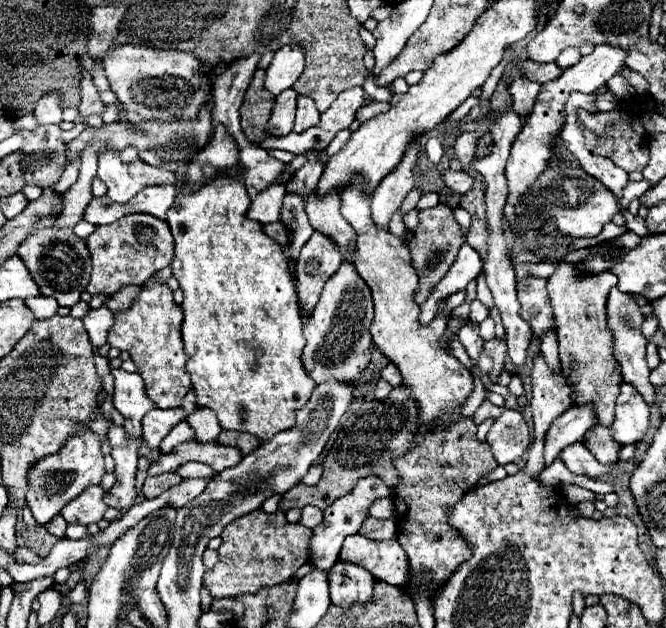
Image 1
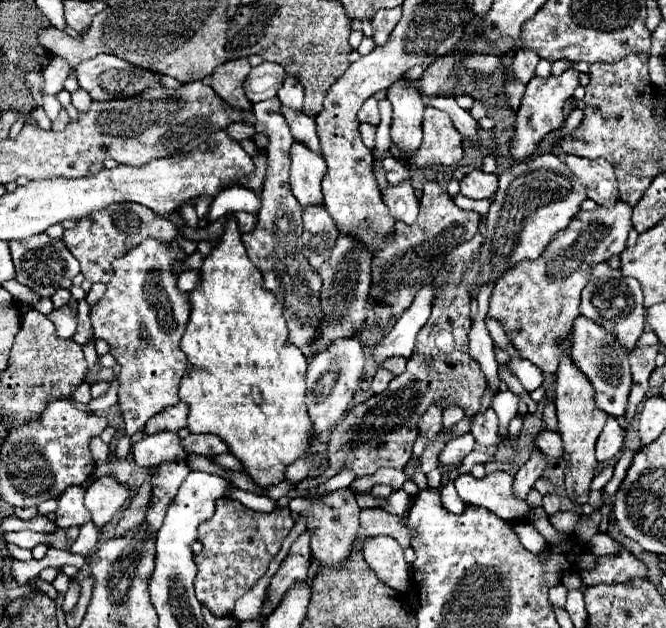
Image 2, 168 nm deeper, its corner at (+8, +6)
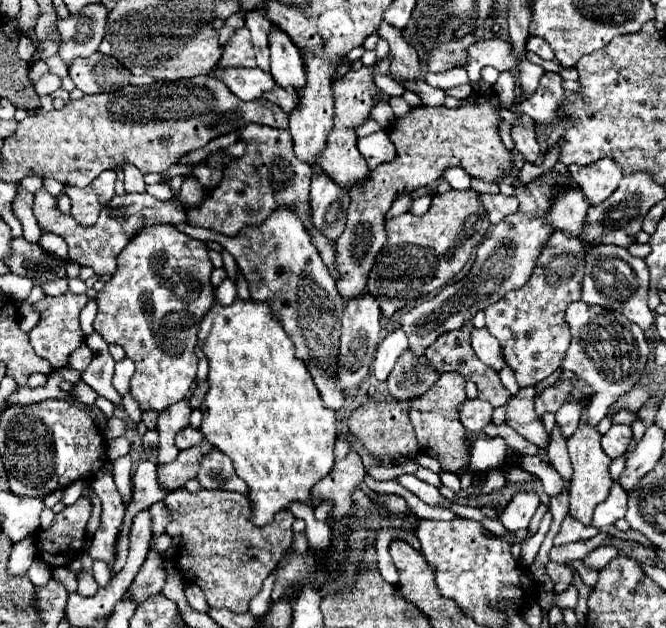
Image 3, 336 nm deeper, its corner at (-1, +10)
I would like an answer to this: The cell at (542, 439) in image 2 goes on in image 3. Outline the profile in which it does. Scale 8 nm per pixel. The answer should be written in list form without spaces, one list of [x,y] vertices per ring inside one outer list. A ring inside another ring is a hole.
[[[521,388],[515,396],[511,396],[507,406],[507,424],[515,428],[523,438],[533,442],[539,448],[547,448],[551,442],[549,432],[535,412],[535,388]]]

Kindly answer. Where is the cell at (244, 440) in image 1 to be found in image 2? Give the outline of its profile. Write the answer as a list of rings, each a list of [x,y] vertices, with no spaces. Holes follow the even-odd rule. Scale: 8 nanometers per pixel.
[[[190,434],[188,438],[182,440],[182,448],[186,450],[186,454],[224,454],[228,452],[228,448],[222,444],[222,440],[218,436],[212,434]]]

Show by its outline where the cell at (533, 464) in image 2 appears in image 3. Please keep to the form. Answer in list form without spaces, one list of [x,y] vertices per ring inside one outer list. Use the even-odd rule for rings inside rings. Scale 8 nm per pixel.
[[[521,490],[517,494],[513,494],[511,502],[503,508],[499,520],[501,524],[515,532],[515,530],[521,530],[521,528],[527,528],[537,506],[539,506],[539,494],[537,492],[527,492],[527,490]]]

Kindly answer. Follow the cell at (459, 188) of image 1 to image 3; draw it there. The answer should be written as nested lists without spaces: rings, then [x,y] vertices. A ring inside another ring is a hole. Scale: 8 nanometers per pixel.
[[[479,194],[479,200],[483,202],[491,224],[501,222],[503,216],[513,214],[519,206],[513,196],[505,196],[505,194]]]

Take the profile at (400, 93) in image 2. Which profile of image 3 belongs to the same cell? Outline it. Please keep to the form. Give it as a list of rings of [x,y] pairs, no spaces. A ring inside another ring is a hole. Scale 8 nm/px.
[[[383,22],[383,26],[379,28],[377,34],[389,42],[393,76],[411,78],[411,80],[423,78],[423,72],[421,72],[423,66],[419,62],[419,56],[417,56],[415,48],[407,46],[407,42],[403,42],[403,38],[399,38],[399,30],[395,30],[393,26],[387,26],[387,22]]]

